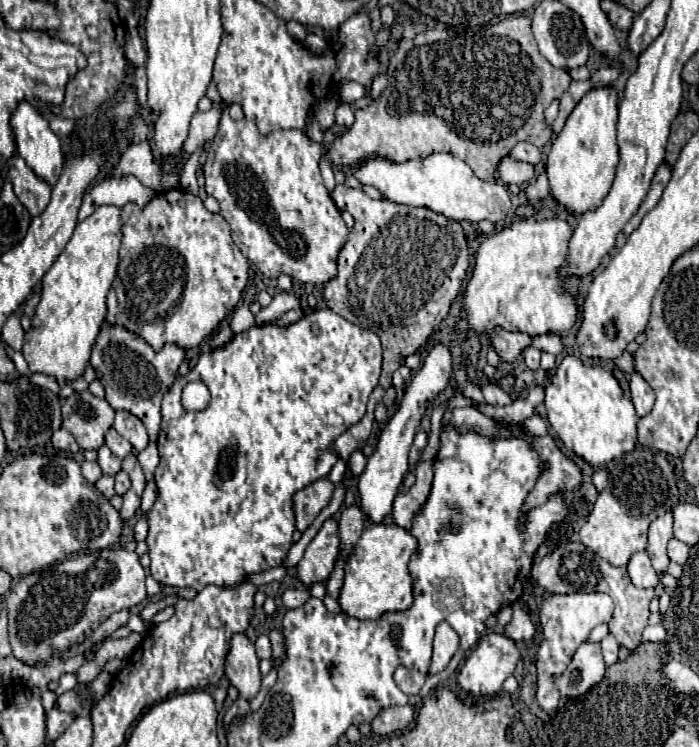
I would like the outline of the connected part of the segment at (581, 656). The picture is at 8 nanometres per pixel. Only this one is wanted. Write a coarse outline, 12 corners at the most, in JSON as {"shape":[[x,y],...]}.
{"shape":[[584,642],[556,676],[562,700],[604,678],[600,644]]}

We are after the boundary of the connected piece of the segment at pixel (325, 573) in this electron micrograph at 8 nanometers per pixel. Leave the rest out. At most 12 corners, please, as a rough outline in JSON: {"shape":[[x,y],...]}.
{"shape":[[326,520],[298,562],[304,586],[326,582],[338,556],[338,524]]}

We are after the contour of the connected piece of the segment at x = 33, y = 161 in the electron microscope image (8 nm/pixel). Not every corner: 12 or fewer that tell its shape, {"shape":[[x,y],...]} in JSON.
{"shape":[[28,102],[12,114],[18,154],[38,178],[56,184],[62,148]]}

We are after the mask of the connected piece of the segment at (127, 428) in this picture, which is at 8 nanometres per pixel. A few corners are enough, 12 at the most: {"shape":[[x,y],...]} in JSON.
{"shape":[[116,412],[114,430],[138,452],[148,434],[142,420]]}

